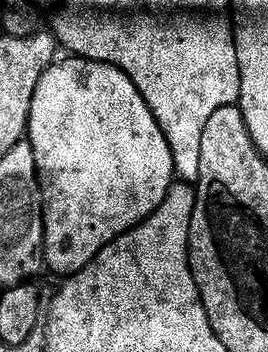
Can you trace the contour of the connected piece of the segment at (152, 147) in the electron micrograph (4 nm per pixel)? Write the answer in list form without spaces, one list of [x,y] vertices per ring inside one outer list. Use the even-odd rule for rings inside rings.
[[[64,57],[53,63],[50,69],[46,69],[46,73],[42,73],[42,77],[38,81],[38,89],[34,89],[34,101],[30,105],[26,139],[34,149],[34,161],[40,178],[40,195],[44,199],[44,262],[47,270],[49,272],[52,270],[54,274],[60,275],[59,277],[80,274],[85,267],[89,267],[94,262],[97,253],[103,247],[107,247],[117,237],[125,235],[127,231],[139,227],[144,220],[155,213],[162,205],[162,201],[166,201],[166,193],[176,179],[174,157],[170,153],[170,145],[150,109],[150,105],[146,105],[142,93],[138,93],[138,89],[134,85],[134,81],[130,81],[130,77],[126,77],[126,73],[122,73],[122,69],[109,63]]]

